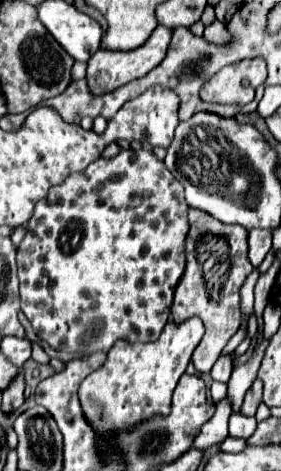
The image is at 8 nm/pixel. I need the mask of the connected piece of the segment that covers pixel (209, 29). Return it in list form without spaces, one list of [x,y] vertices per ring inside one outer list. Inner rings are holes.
[[[215,19],[211,25],[205,27],[205,33],[203,35],[205,35],[207,41],[211,39],[213,43],[221,43],[221,39],[223,39],[223,23]]]

